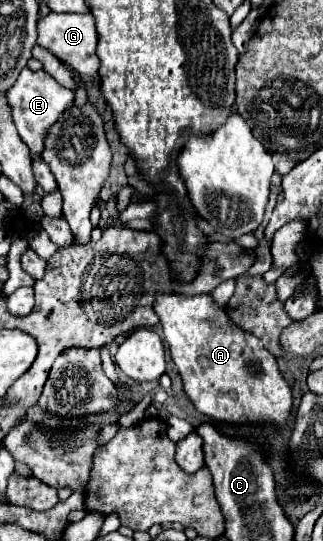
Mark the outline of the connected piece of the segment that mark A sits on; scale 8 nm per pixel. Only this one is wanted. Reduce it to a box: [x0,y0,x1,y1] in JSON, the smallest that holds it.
[155,293,293,425]

